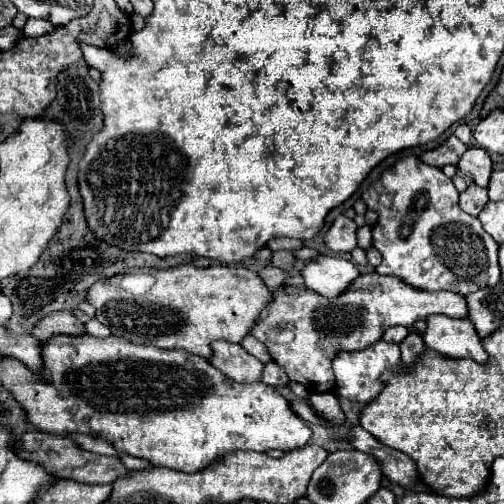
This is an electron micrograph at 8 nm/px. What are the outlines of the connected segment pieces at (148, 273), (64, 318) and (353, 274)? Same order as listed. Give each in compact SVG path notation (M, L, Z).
M186 263L170 269L130 269L130 273L96 281L86 293L86 301L96 307L96 319L104 323L112 335L124 337L132 343L148 343L160 349L184 349L204 359L212 357L210 343L216 339L232 343L242 341L270 299L272 293L266 289L262 279L246 267L212 265L202 269Z
M54 311L50 315L46 315L44 319L40 319L30 333L38 339L38 341L46 341L48 337L52 337L54 333L60 335L82 335L86 333L84 323L72 313L72 311Z
M318 255L310 259L302 269L302 279L306 287L318 291L324 297L340 295L358 275L358 267L352 261L328 255Z

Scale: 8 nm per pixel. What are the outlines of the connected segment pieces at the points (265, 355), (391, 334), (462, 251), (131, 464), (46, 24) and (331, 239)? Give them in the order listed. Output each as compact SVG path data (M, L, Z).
M246 335L246 339L242 341L242 345L244 345L244 349L246 349L250 355L256 355L264 365L272 361L272 357L270 357L268 349L264 347L264 343L260 343L258 339L254 339L252 335Z
M390 327L390 329L386 329L384 331L384 341L392 341L392 343L402 343L404 339L406 339L406 335L408 335L408 329L404 329L404 327Z
M416 155L404 157L364 191L362 201L368 209L378 213L378 221L372 229L372 245L382 255L382 263L376 267L380 275L396 275L416 289L454 291L460 295L498 285L498 243L482 229L476 217L458 207L458 191L452 179L442 173L442 169L422 163Z
M122 455L120 461L122 461L122 465L126 465L128 471L138 471L138 469L150 467L148 461L142 461L142 459L136 459L136 457L128 457L128 455Z
M28 19L28 23L24 25L22 33L24 37L40 37L44 33L54 33L54 25L50 21L42 21L42 19Z
M344 215L336 217L324 235L324 243L336 253L352 251L356 247L356 223Z

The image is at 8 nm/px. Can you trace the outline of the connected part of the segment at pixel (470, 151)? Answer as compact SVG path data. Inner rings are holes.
M468 147L458 163L458 171L472 179L480 187L488 187L488 179L492 173L492 159L490 155L480 147Z

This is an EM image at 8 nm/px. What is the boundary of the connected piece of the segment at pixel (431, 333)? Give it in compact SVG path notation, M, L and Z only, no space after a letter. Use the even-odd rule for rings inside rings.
M430 315L426 319L426 331L422 339L426 341L428 349L434 349L446 357L462 359L470 357L478 363L488 359L480 337L468 319L452 319L446 315Z

